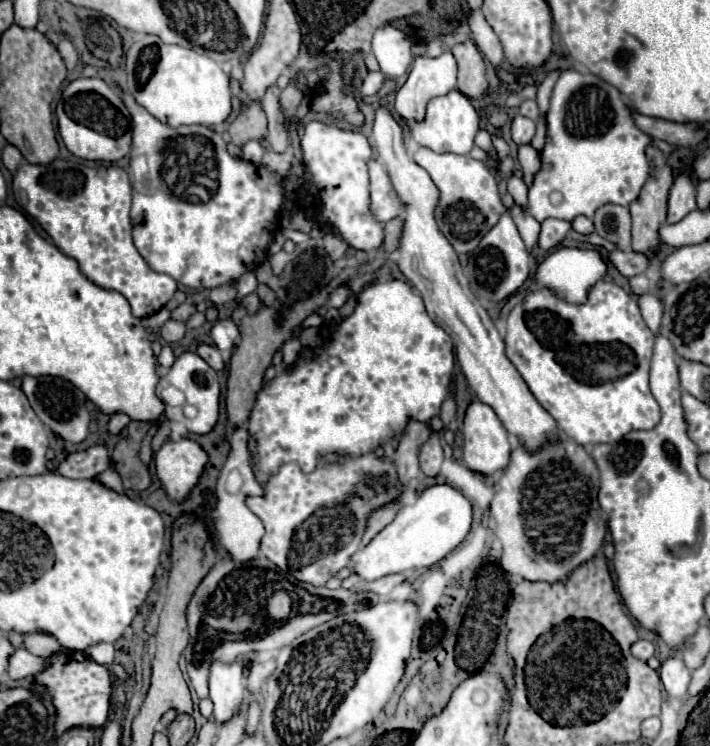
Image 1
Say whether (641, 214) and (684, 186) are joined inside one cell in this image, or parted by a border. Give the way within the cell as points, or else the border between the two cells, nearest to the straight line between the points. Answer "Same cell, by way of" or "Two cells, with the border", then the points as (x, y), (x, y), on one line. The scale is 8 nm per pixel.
Two cells, with the border (666, 223), (667, 201), (669, 198), (669, 191), (670, 188), (673, 186), (673, 183), (675, 182), (675, 178)

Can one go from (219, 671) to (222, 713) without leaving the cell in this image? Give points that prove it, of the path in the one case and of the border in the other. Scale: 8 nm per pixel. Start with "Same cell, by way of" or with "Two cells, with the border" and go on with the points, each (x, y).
Same cell, by way of (221, 692)

